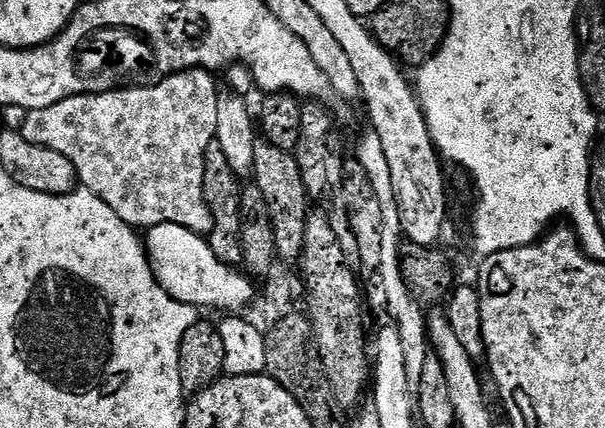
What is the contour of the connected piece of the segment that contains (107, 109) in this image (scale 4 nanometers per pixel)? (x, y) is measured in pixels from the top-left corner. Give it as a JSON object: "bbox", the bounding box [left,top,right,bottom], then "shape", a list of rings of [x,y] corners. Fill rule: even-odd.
{"bbox":[19,69,221,235],"shape":[[[184,69],[182,73],[175,73],[160,81],[158,85],[148,85],[142,89],[113,89],[109,93],[88,93],[78,97],[68,97],[51,107],[42,109],[30,109],[24,114],[25,126],[19,129],[19,132],[26,141],[42,145],[48,149],[59,151],[71,161],[77,168],[77,176],[83,182],[84,188],[92,189],[93,194],[99,199],[103,199],[107,204],[113,206],[115,215],[123,219],[129,225],[134,227],[152,227],[162,225],[163,223],[175,223],[179,227],[187,227],[196,233],[207,235],[213,229],[213,216],[209,210],[209,204],[205,202],[205,156],[209,146],[214,144],[217,136],[217,124],[219,123],[219,103],[221,97],[217,93],[217,81],[212,72],[208,69]],[[194,121],[197,127],[194,143],[185,139],[181,142],[181,133]]]}

